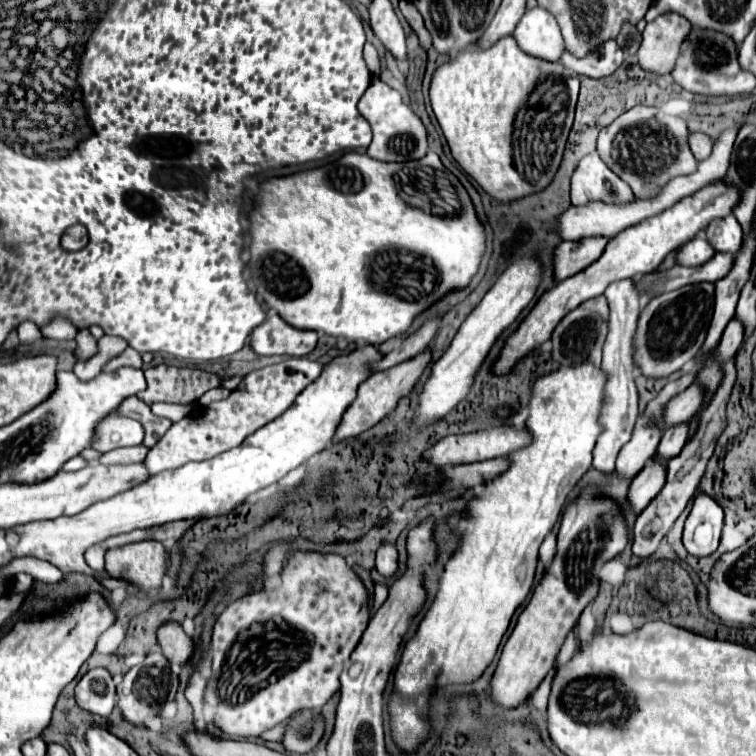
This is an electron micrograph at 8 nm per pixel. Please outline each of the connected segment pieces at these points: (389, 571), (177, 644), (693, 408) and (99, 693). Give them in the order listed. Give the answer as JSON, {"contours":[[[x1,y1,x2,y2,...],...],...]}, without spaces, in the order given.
{"contours":[[[380,545,378,549,378,555,376,555,376,569,380,575,384,577,394,577,396,571,398,571,398,553,396,553,396,547,394,545]],[[164,623,158,629,158,641,170,663,186,667,194,655,194,641,178,623]],[[690,385,686,391,674,395,664,405,664,411,660,417,660,427,668,429,674,425,688,423,700,407,702,407,702,389,698,389,698,385]],[[102,667,90,669,76,685,76,703,94,715,108,717,116,707,116,685,112,675]]]}

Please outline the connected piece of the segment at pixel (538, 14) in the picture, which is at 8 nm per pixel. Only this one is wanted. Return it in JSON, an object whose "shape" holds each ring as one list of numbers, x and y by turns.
{"shape":[[540,5,526,9,516,25,514,39,528,55,546,61,560,61,560,53,564,49,562,33,554,21,554,15,546,13,546,9,540,9]]}

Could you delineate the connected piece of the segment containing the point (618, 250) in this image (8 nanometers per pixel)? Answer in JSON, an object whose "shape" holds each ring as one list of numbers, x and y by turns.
{"shape":[[722,179,716,185,708,185,704,189,700,189,698,193,694,193,692,197,686,197,682,201,678,201,674,207,666,209,664,213,642,221,640,225,634,225,630,229,624,229,622,233,618,233,616,237,610,239,606,251,602,253,602,257,598,261,594,261,590,267,586,267,582,273,576,273,574,277,568,277,564,281,560,281,554,289,546,291,538,303,534,305,534,309,528,313,528,317,520,323,520,327,508,337,506,347,500,353,500,359,494,363,494,371,498,375,506,373,516,361,520,361,522,357,526,357,530,351,534,351,536,347,540,347,544,341,550,339,554,327,558,325,558,321,572,311,574,307,578,307,582,301,598,297,604,293,606,285,610,285,612,281,618,279,626,279,626,277,640,277,646,275,650,271,654,271,664,257,674,251,676,247,680,247,682,243,694,239,698,235,698,231,702,227,706,227,710,223,710,219,714,217,726,217,732,207,738,201,738,193,734,189,730,189]]}

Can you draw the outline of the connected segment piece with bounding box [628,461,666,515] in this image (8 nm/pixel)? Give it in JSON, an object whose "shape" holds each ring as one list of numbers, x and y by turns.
{"shape":[[650,461,634,479,628,489,628,503,632,511,638,515,644,507,654,499,654,495,662,489,666,479,666,465]]}

